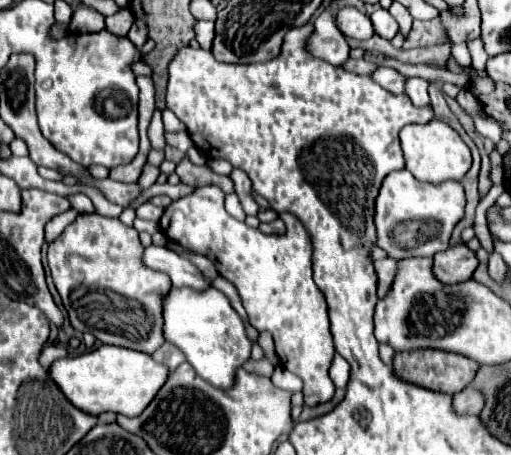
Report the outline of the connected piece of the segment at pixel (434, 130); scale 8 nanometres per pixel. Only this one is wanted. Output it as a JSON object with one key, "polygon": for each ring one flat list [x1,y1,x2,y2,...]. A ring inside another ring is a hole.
{"polygon":[[431,120,427,124,411,124,401,130,401,150,405,156,405,168,421,182,441,184,447,180,461,180,471,166,469,146,461,136,445,122]]}

